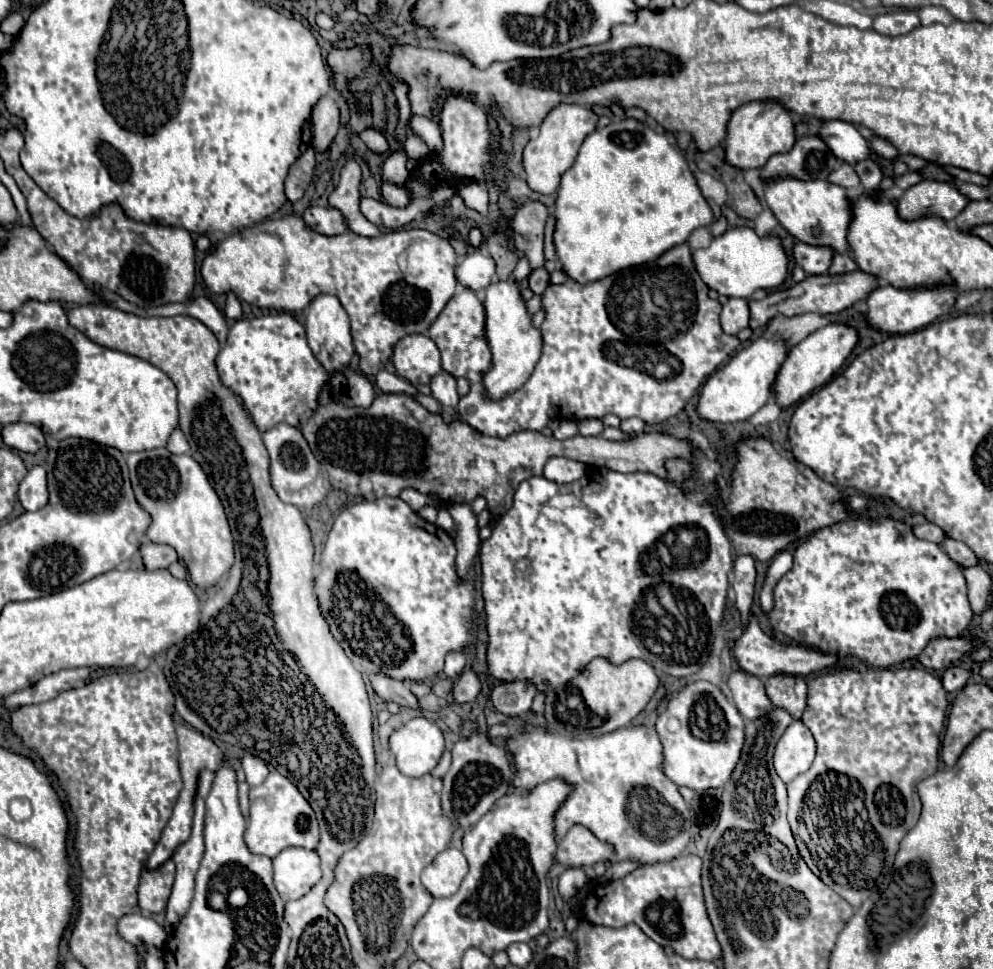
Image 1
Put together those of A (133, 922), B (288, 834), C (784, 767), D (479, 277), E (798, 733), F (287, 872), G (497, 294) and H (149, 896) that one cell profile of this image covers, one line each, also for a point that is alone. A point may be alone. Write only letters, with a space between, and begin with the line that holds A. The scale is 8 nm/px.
A
B
C E
D
F
G
H

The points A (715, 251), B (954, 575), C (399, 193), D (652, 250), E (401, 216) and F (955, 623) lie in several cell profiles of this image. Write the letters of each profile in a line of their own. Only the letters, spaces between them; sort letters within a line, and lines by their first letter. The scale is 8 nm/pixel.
A
B F
C
D
E

